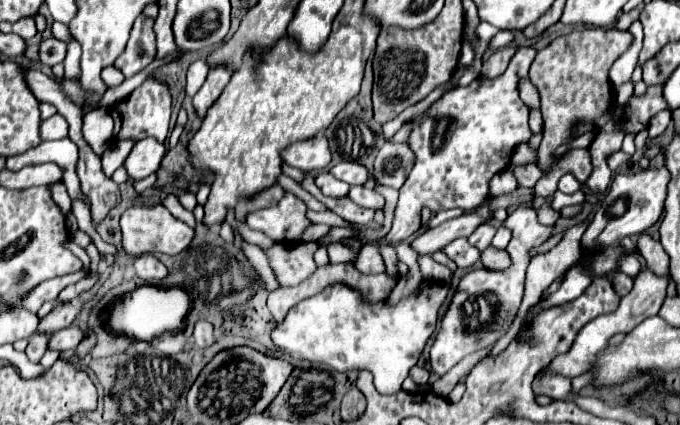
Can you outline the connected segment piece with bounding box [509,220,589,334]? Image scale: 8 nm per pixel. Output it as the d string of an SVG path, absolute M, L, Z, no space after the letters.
M587 220L579 222L577 226L571 226L567 230L565 238L553 250L531 258L531 264L527 268L527 286L525 286L521 312L515 318L513 326L509 328L511 334L517 334L527 308L531 304L535 304L535 300L539 300L539 294L543 292L543 288L549 288L551 280L557 280L561 276L559 272L565 272L579 258L579 240L581 240L583 232L587 230L587 226L589 226Z

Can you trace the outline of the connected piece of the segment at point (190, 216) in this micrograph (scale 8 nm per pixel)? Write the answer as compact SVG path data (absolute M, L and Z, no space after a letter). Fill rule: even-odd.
M170 194L162 202L162 204L175 216L175 218L185 222L193 229L196 225L196 220L193 212L186 210L180 203L179 199Z

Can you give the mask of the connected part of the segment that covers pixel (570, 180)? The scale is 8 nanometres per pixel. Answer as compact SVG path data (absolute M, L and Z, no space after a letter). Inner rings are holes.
M563 176L561 180L559 180L559 190L561 192L565 192L565 194L573 194L573 192L577 192L581 188L581 182L577 182L575 180L575 176Z

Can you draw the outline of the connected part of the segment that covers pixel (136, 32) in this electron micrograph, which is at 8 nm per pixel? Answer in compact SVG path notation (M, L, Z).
M137 16L131 28L131 38L125 52L115 60L115 66L123 72L125 78L141 72L155 58L155 32L153 20L147 16Z

